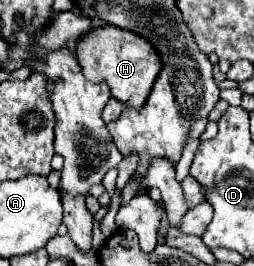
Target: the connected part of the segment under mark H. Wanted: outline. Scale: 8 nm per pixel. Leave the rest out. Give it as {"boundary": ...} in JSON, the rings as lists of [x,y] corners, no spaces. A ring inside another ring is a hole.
{"boundary":[[[96,26],[82,34],[80,44],[76,44],[76,58],[88,80],[106,82],[110,86],[110,94],[132,108],[140,108],[140,104],[144,104],[148,88],[152,88],[152,80],[156,80],[156,72],[160,72],[160,56],[156,56],[152,44],[134,32],[120,30],[116,26]]]}

